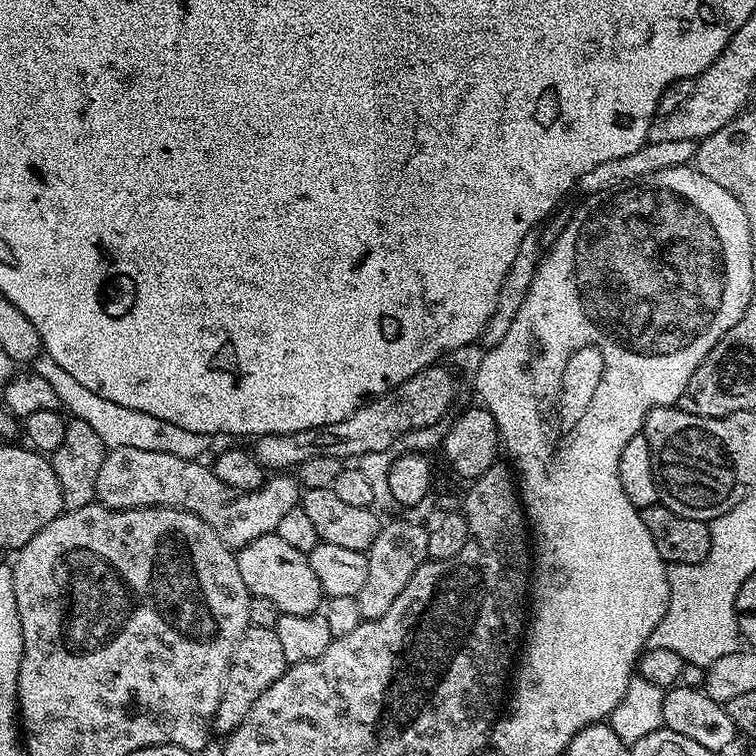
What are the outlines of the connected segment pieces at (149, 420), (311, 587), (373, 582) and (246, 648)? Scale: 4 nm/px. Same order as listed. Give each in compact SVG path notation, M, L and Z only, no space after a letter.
M47 354L40 355L34 361L34 371L50 382L50 387L60 399L60 408L71 419L87 422L98 433L98 438L102 438L105 449L131 446L133 450L158 450L158 454L174 454L174 458L200 460L210 444L206 434L198 434L194 430L174 426L174 422L154 418L154 414L142 414L142 410L130 410L130 406L118 406L118 402L106 402L106 398L98 398L98 394L86 390L82 382L66 374L66 370L62 370L62 366L58 366L58 362L54 362L54 358Z
M275 532L262 538L254 538L246 546L236 552L238 574L242 574L242 582L246 582L246 590L252 596L267 598L281 614L313 614L321 607L322 593L318 574L310 568L306 553L294 550L294 546L282 542Z
M392 520L381 523L380 533L374 538L366 553L368 570L366 583L358 590L358 606L362 610L364 620L382 618L390 606L394 606L394 598L406 590L406 582L414 578L414 570L422 566L428 559L428 528L415 524L412 520Z
M249 627L244 637L238 642L234 650L234 658L228 667L228 680L224 684L224 693L218 702L218 710L214 717L214 728L227 734L233 732L250 714L250 706L258 702L262 690L266 690L277 680L288 668L286 653L282 650L282 642L278 642L278 634L275 628Z

